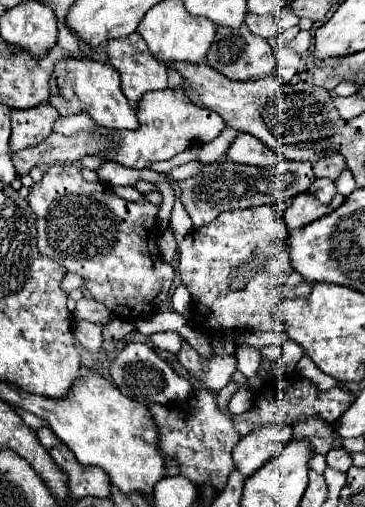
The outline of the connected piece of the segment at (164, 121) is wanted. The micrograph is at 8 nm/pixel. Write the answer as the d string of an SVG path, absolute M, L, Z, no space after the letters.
M178 85L174 89L168 87L168 89L144 93L136 111L138 111L136 117L140 121L140 127L134 129L134 131L100 129L98 125L94 125L94 121L90 121L90 115L86 115L86 113L76 113L76 115L70 115L70 117L58 117L56 123L54 123L54 131L60 133L60 135L68 135L68 137L74 135L74 133L80 133L80 131L106 135L106 137L112 139L112 143L116 147L106 149L102 153L96 153L96 157L112 159L112 161L118 161L118 163L122 163L126 167L132 167L132 169L146 169L152 163L172 159L174 155L192 147L194 143L200 143L200 145L210 143L226 127L226 123L214 111L194 105L186 97L186 89L182 89L182 85Z

